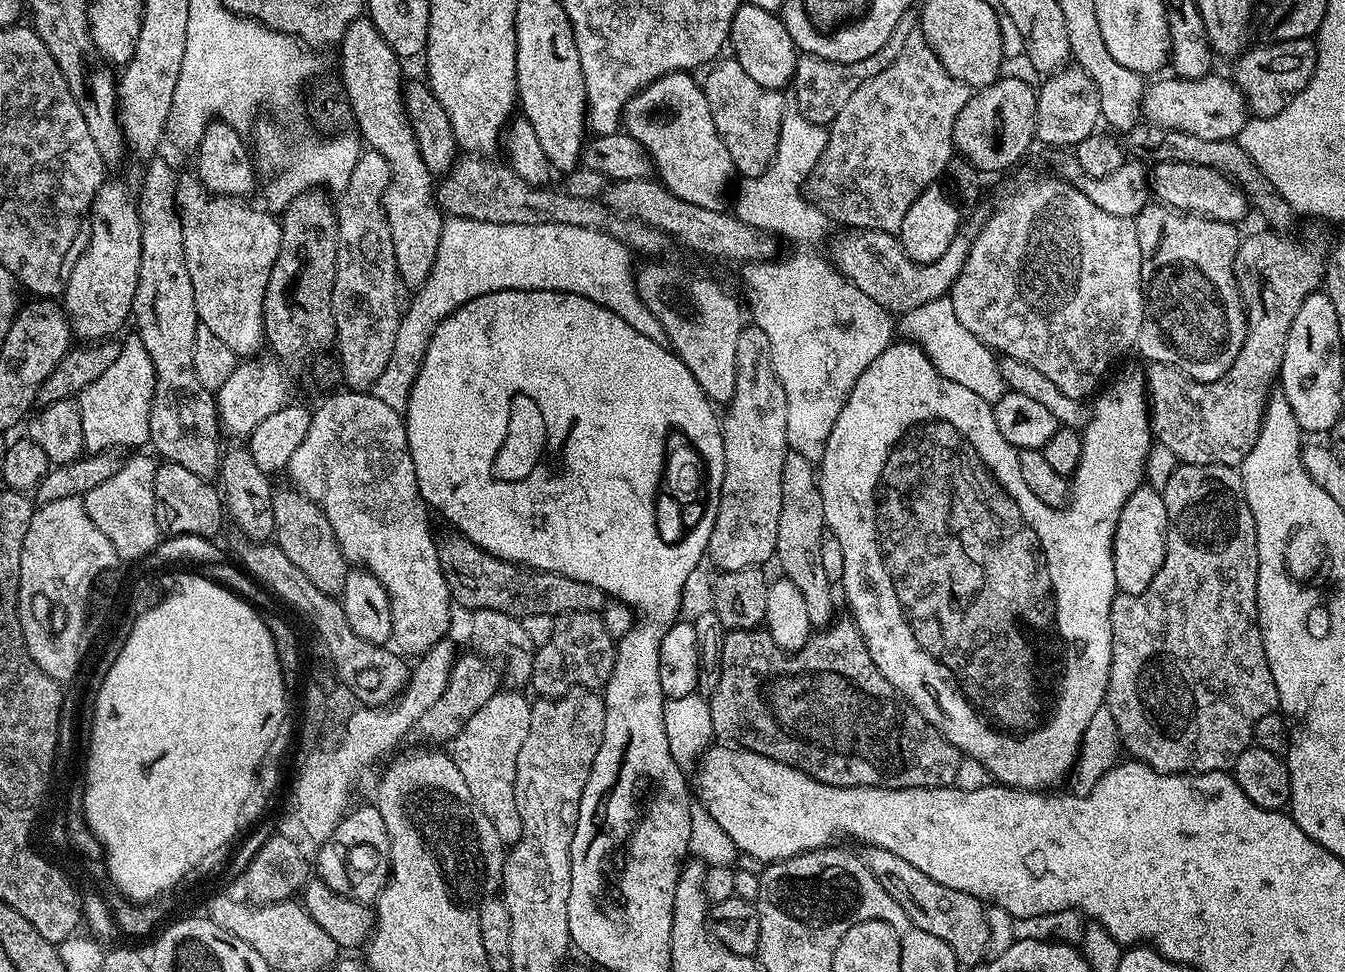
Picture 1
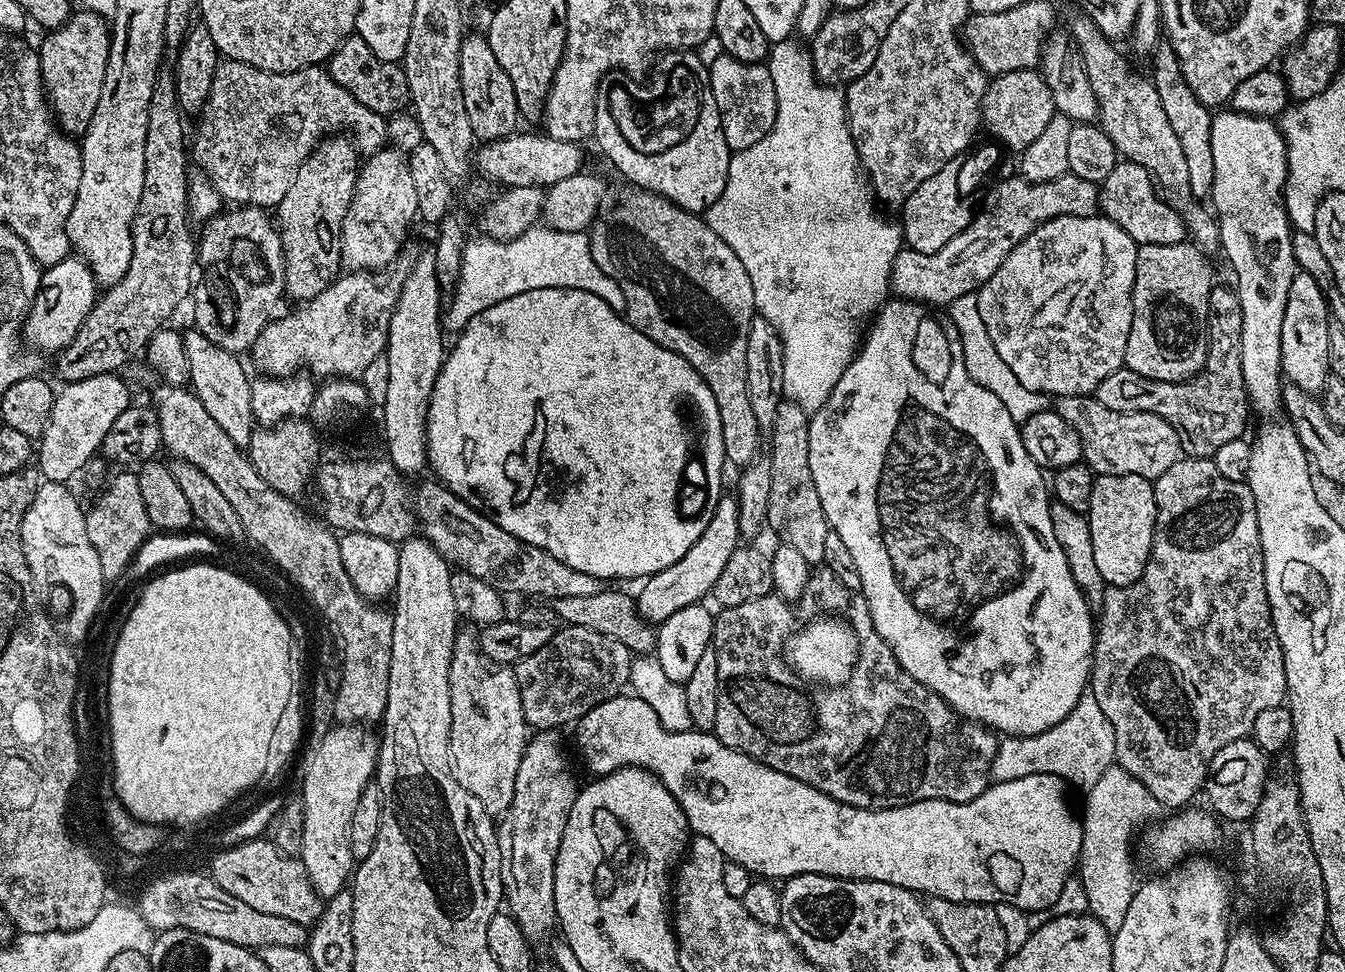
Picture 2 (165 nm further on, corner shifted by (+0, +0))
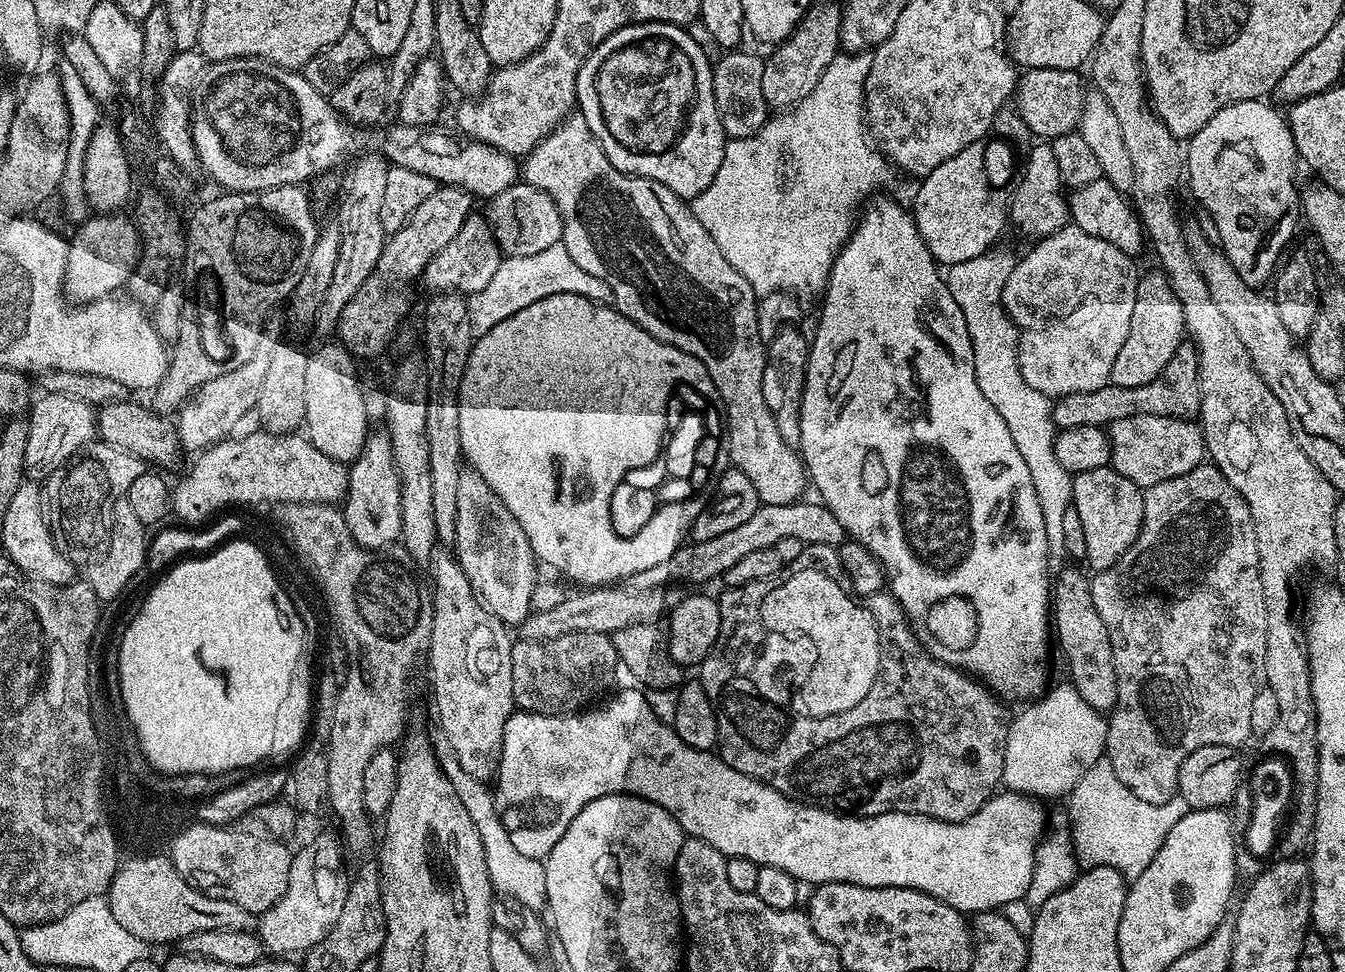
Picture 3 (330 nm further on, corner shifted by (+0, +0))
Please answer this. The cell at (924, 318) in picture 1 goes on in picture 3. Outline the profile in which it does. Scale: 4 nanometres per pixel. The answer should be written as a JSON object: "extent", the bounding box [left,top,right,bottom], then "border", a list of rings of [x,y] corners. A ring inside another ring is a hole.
{"extent":[946,246,1073,570],"border":[[[996,246],[978,258],[970,258],[970,262],[951,265],[947,269],[946,279],[954,302],[958,302],[962,310],[962,318],[966,318],[966,330],[970,330],[970,342],[974,350],[974,378],[978,378],[978,390],[982,390],[990,406],[1002,414],[1002,422],[1006,422],[1010,438],[1014,438],[1014,446],[1018,446],[1018,454],[1022,454],[1022,462],[1026,462],[1026,470],[1030,470],[1030,482],[1037,495],[1038,506],[1042,508],[1046,527],[1048,565],[1058,570],[1066,560],[1063,515],[1072,507],[1073,473],[1065,470],[1058,458],[1054,458],[1053,401],[1038,390],[1026,386],[1026,378],[1022,378],[1022,370],[1018,366],[1020,334],[1006,314],[1002,302],[1006,278],[1010,278],[1016,262],[1015,255],[1011,256]]]}

